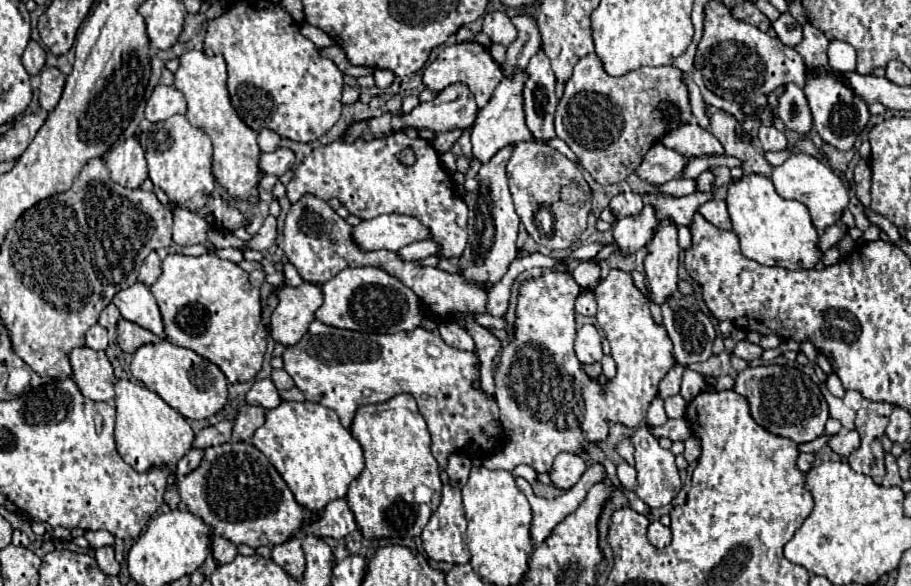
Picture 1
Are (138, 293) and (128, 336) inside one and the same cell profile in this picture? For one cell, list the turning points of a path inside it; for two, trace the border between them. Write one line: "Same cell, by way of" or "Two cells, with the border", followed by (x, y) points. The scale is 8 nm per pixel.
Two cells, with the border (122, 317), (125, 320), (129, 320), (129, 322), (138, 324), (141, 328), (145, 328), (145, 330), (150, 330), (160, 339)

